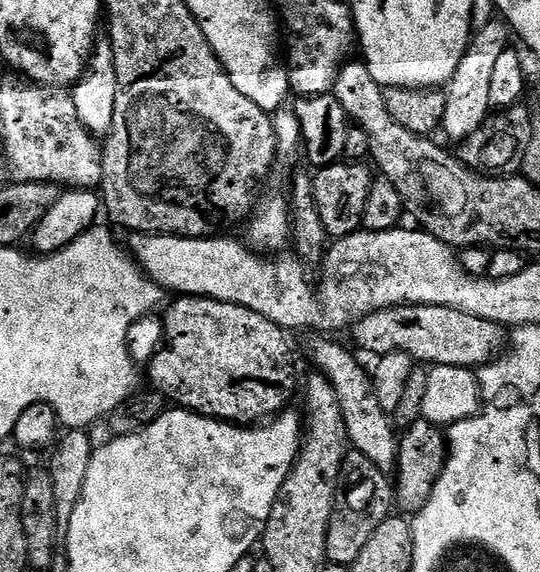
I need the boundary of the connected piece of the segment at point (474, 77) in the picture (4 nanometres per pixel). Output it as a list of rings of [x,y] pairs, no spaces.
[[[498,18],[488,21],[479,32],[477,29],[471,35],[464,58],[445,89],[446,105],[441,131],[446,132],[448,139],[455,142],[467,140],[476,130],[480,130],[483,122],[491,115],[488,93],[492,90],[492,73],[496,71],[496,62],[500,54],[504,54],[511,40],[511,29]]]

